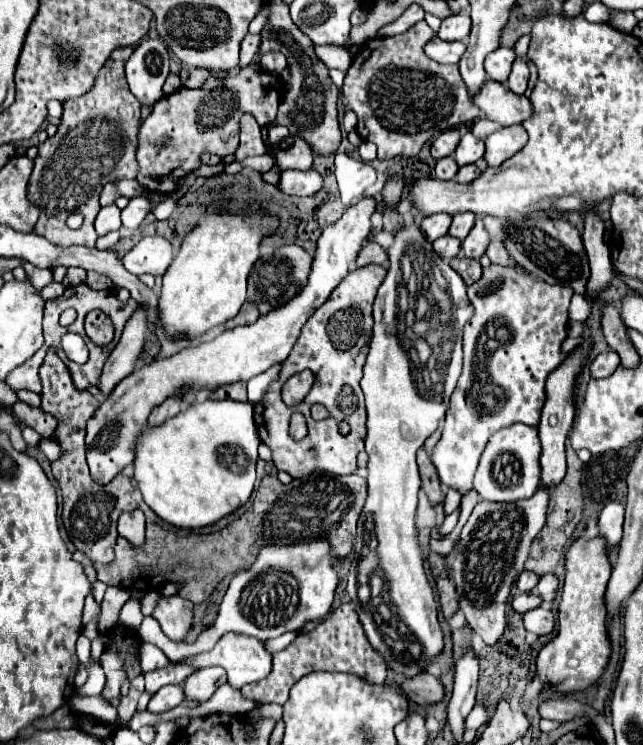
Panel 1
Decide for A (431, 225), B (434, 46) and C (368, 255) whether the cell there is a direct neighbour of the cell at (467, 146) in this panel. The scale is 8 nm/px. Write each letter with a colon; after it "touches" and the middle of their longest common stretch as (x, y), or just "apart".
A: apart
B: apart
C: apart

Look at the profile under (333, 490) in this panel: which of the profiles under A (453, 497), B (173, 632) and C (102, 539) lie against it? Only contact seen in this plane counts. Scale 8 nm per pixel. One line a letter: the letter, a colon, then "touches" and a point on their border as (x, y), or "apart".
A: apart
B: touches (186, 598)
C: touches (113, 554)

